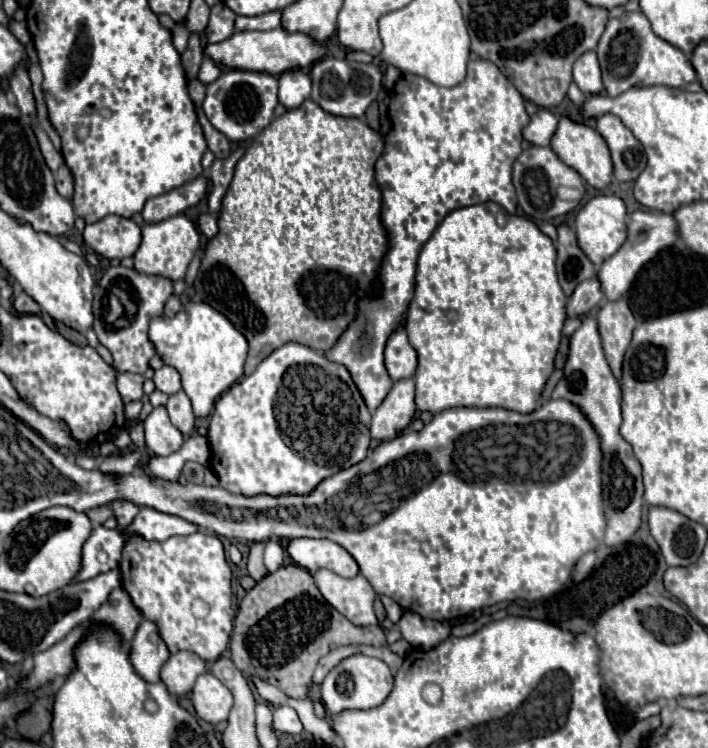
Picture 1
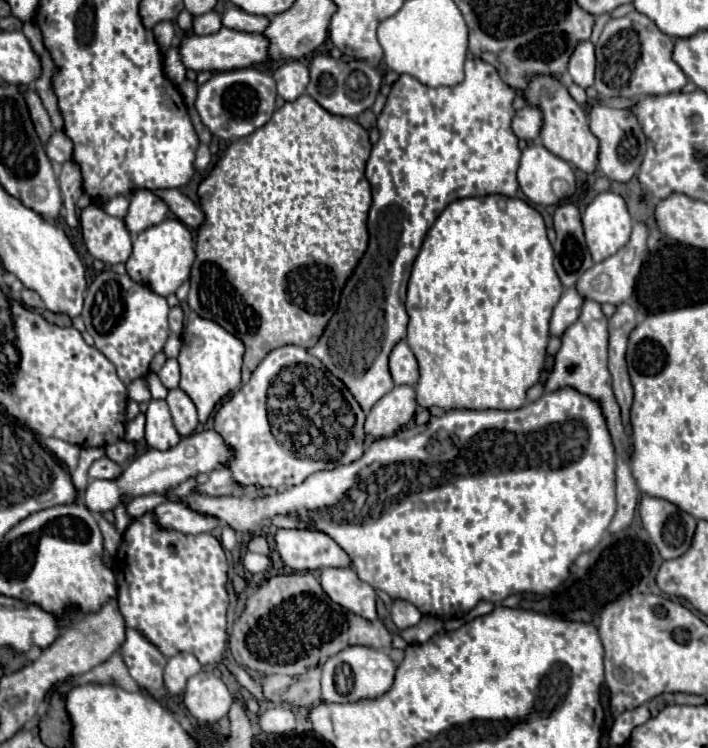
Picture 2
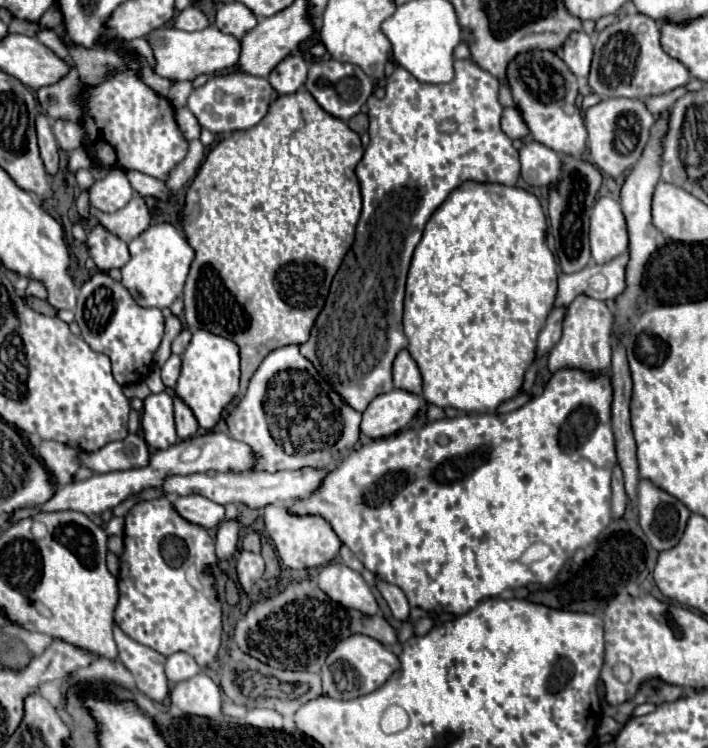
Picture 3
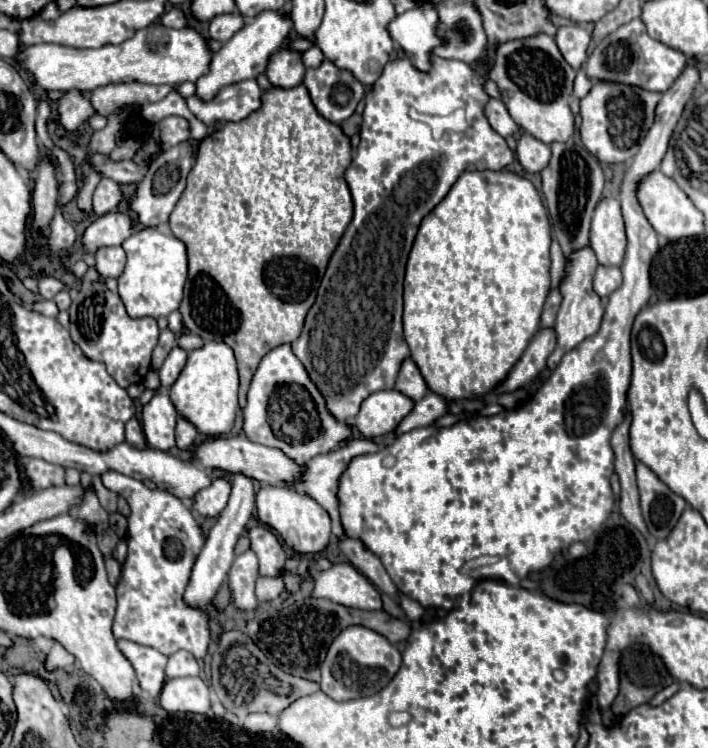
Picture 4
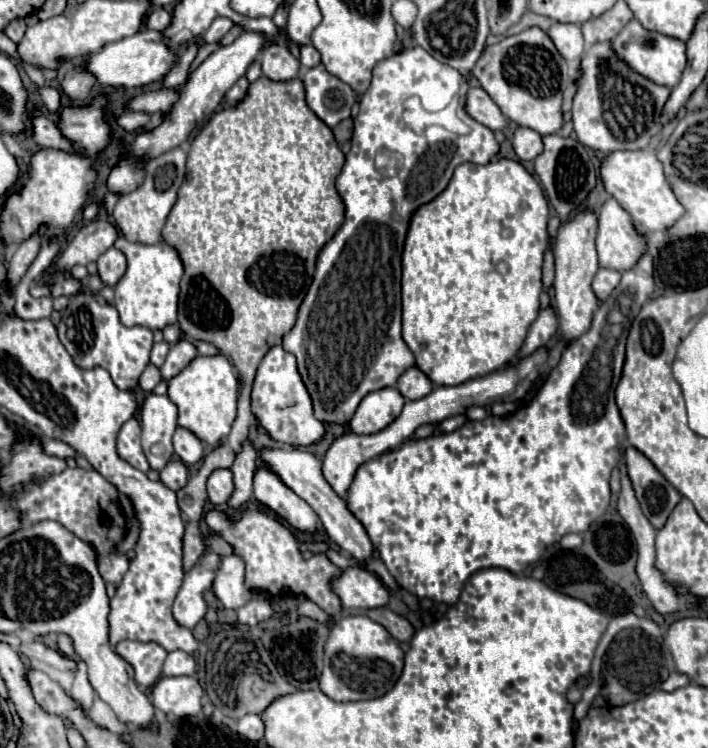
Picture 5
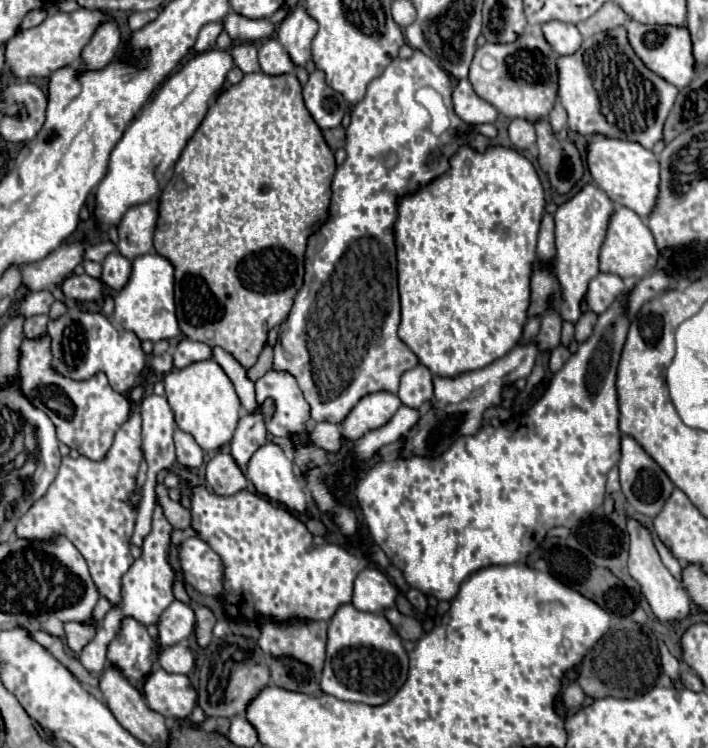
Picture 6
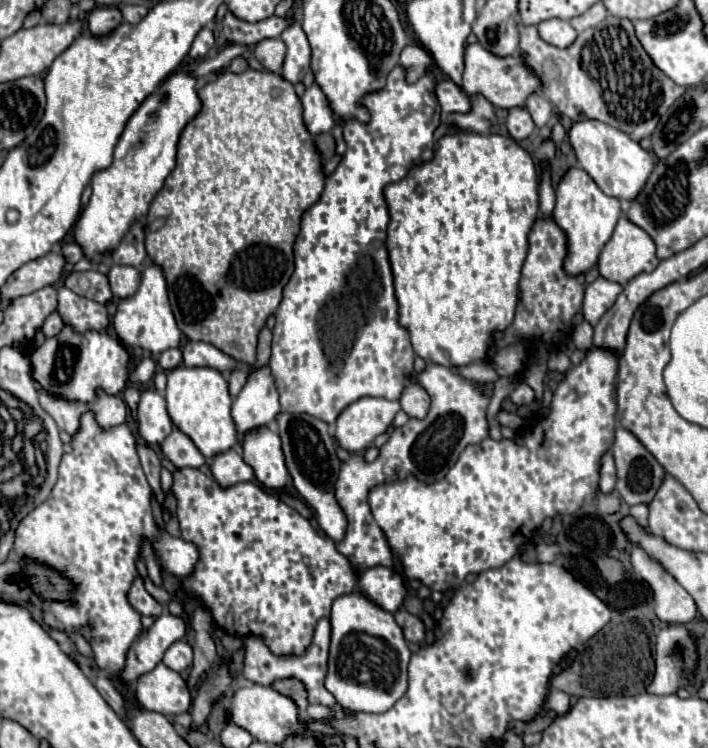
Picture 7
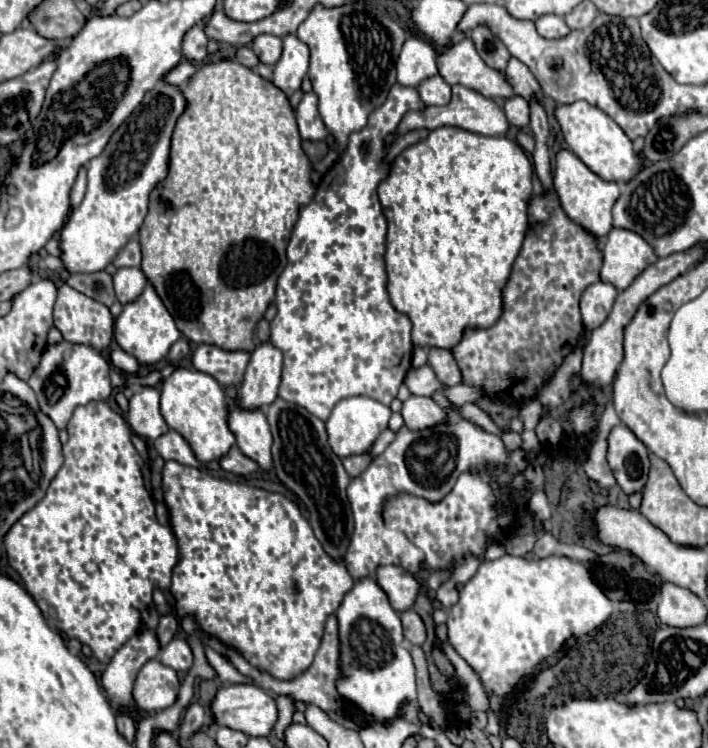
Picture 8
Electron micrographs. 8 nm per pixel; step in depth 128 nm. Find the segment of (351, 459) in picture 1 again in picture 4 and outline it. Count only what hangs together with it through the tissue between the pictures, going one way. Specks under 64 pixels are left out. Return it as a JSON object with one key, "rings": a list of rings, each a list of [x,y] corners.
{"rings":[[[282,344],[262,358],[252,378],[248,404],[242,410],[242,416],[242,430],[248,440],[278,448],[300,466],[318,454],[332,452],[352,436],[352,426],[336,420],[328,412],[324,396],[310,380],[302,362],[294,356],[290,344]]]}

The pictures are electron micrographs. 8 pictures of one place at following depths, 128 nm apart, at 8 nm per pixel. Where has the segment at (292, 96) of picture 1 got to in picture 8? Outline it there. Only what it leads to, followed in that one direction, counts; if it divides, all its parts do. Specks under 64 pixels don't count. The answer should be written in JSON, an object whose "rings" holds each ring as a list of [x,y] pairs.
{"rings":[[[262,34],[252,40],[252,50],[260,58],[262,64],[274,66],[282,56],[282,38],[272,34]]]}

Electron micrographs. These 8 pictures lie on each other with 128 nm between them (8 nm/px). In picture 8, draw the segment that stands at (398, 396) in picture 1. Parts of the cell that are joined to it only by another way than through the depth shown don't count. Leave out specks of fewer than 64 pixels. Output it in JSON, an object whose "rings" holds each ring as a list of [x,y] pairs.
{"rings":[[[354,396],[354,398],[346,398],[340,400],[328,422],[326,422],[326,430],[328,430],[328,440],[330,446],[334,448],[334,452],[344,458],[344,456],[352,456],[352,454],[362,454],[368,452],[374,444],[374,440],[380,436],[380,432],[388,426],[388,420],[392,416],[392,410],[388,406],[384,406],[378,400],[366,398],[366,396]]]}

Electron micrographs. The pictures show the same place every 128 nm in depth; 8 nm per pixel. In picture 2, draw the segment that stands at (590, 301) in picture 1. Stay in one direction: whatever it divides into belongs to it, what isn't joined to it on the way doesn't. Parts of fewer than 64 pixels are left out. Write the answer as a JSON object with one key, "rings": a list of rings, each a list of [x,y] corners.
{"rings":[[[566,288],[560,302],[554,308],[552,320],[550,320],[550,334],[562,334],[574,320],[580,316],[580,308],[584,304],[584,296],[576,288]]]}

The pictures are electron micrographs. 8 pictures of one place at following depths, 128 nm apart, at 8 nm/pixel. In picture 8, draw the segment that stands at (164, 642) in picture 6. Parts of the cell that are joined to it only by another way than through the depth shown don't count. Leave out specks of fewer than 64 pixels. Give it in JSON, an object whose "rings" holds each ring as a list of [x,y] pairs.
{"rings":[[[138,630],[116,654],[102,672],[102,686],[114,708],[130,712],[134,706],[132,686],[140,668],[160,654],[160,642],[154,630]]]}

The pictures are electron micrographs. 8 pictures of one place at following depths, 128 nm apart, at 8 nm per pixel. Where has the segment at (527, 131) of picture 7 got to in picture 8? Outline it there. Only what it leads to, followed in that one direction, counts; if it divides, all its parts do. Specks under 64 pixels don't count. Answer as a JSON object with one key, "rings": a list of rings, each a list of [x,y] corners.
{"rings":[[[514,96],[514,98],[506,100],[504,114],[506,114],[510,126],[516,126],[516,128],[520,128],[520,130],[530,124],[530,106],[528,106],[528,102],[522,100],[520,96]]]}

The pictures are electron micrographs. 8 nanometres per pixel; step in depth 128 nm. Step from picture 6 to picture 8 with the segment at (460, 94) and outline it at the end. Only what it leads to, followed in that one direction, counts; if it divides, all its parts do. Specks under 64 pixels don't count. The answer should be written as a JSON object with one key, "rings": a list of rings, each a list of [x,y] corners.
{"rings":[[[440,74],[424,80],[418,86],[418,92],[420,92],[420,98],[424,100],[424,104],[428,104],[428,106],[450,104],[450,84]]]}

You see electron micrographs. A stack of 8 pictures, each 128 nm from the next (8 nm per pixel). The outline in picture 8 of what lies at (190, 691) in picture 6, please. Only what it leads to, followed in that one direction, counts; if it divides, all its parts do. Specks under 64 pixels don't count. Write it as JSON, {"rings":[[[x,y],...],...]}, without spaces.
{"rings":[[[148,660],[134,682],[134,702],[140,710],[154,712],[172,706],[178,698],[180,680],[172,668],[166,668],[160,660]]]}

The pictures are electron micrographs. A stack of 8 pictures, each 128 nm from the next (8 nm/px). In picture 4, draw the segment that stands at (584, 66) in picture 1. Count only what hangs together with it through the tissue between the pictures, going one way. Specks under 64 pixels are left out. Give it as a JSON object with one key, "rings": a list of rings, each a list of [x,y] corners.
{"rings":[[[562,26],[556,34],[556,44],[564,56],[564,60],[574,68],[580,70],[588,58],[588,44],[590,34],[582,26]]]}

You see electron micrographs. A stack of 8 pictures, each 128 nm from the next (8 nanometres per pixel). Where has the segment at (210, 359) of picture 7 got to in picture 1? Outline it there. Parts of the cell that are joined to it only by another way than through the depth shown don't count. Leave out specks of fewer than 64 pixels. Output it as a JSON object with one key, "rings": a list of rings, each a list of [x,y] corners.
{"rings":[[[162,366],[160,370],[156,370],[152,380],[156,384],[156,390],[160,390],[160,392],[164,392],[168,396],[172,396],[172,394],[182,390],[180,376],[178,376],[178,372],[172,366]]]}

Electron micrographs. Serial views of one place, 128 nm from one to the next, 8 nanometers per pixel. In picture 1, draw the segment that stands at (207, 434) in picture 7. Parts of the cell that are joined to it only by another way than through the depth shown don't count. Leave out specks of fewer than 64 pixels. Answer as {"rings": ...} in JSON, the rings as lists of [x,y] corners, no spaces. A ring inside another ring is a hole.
{"rings":[[[188,300],[176,316],[162,314],[152,318],[148,338],[164,364],[176,368],[182,376],[182,390],[188,394],[198,418],[206,418],[216,398],[242,378],[248,342],[222,312],[206,302]],[[186,384],[190,384],[190,392]]]}

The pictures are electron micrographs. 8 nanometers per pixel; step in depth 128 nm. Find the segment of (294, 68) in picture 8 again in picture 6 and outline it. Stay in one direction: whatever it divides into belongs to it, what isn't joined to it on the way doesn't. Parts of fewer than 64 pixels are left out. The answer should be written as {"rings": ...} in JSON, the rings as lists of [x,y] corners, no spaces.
{"rings":[[[298,4],[280,24],[278,42],[290,52],[294,64],[306,64],[310,58],[310,44],[318,30],[318,22]]]}

